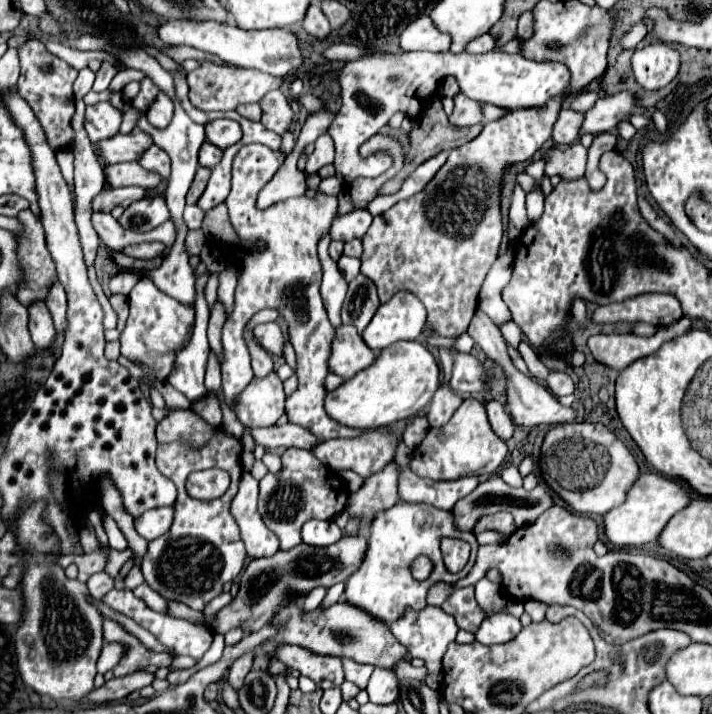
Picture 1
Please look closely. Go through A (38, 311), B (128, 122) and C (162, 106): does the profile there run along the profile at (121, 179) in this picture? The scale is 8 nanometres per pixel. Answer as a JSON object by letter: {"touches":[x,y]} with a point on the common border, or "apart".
{"A":"apart","B":"apart","C":"apart"}

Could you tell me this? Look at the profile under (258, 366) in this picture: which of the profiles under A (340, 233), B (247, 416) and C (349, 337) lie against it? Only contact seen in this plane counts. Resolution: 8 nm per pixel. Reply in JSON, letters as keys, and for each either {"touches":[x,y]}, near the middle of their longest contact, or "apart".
{"A":"apart","B":{"touches":[265,374]},"C":"apart"}

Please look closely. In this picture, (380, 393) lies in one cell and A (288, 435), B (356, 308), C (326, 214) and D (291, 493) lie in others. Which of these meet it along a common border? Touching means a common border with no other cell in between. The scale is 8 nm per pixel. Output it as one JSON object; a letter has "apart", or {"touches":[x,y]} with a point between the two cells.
{"A":"apart","B":"apart","C":{"touches":[336,420]},"D":"apart"}

